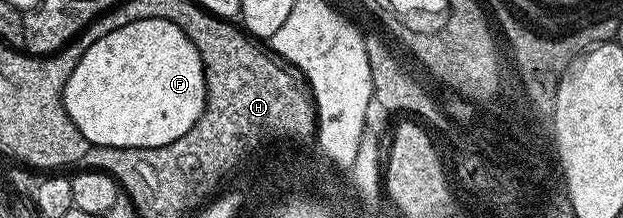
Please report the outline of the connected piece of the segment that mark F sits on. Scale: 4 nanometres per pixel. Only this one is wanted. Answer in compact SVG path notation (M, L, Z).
M148 18L123 24L91 44L67 80L62 93L65 113L90 146L143 149L159 148L187 136L205 111L205 65L191 40L171 20Z

